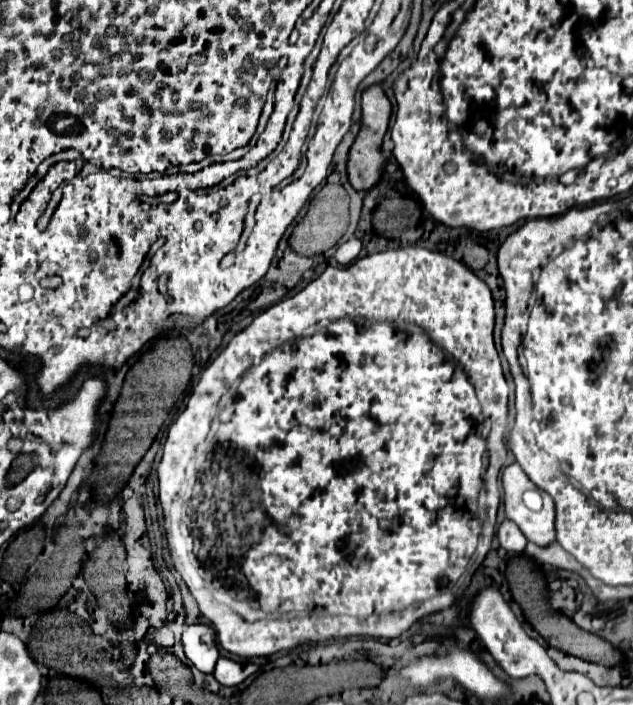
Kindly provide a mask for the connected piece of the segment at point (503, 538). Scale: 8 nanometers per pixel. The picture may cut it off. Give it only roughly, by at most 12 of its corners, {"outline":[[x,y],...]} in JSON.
{"outline":[[504,519],[498,527],[500,545],[520,555],[526,547],[526,537],[520,529]]}

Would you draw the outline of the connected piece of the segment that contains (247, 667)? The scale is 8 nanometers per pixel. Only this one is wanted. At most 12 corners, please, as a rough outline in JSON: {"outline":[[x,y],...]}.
{"outline":[[228,657],[216,661],[214,677],[226,687],[242,683],[258,665]]}

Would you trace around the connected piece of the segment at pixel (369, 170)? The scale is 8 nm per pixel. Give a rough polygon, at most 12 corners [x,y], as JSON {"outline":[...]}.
{"outline":[[380,85],[362,93],[362,125],[348,181],[368,191],[382,173],[380,145],[392,105]]}

